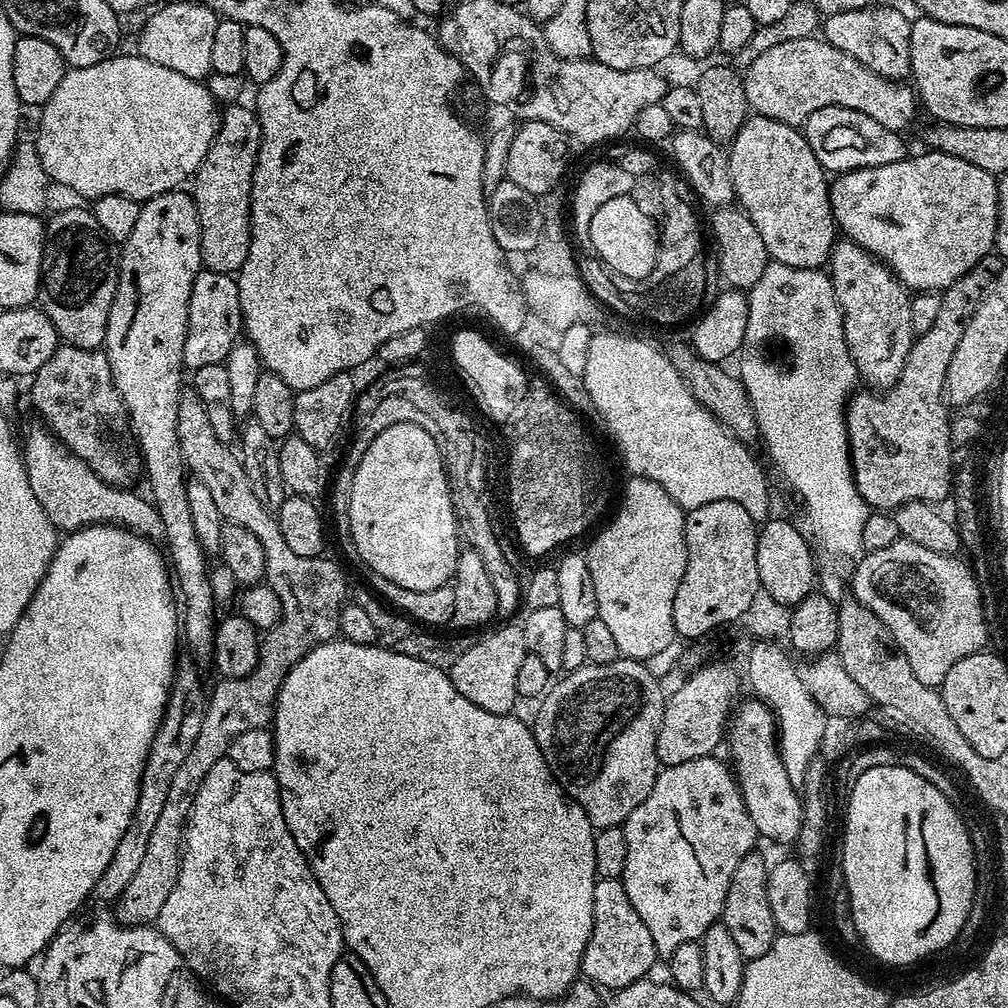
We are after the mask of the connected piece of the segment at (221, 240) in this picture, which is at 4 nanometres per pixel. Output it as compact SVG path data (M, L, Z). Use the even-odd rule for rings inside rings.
M240 104L230 105L225 112L223 109L218 116L216 137L196 171L196 185L190 188L200 223L200 262L207 271L236 274L246 262L252 233L252 179L259 149L260 120L255 111Z

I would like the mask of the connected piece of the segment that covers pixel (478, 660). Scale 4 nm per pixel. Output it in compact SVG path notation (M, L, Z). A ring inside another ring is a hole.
M508 622L505 628L496 628L489 636L477 639L454 662L450 675L458 694L462 698L470 698L474 706L482 706L482 710L490 710L494 714L508 714L518 703L516 687L518 686L518 669L522 667L522 658L529 656L529 650L524 641L524 629L519 623Z

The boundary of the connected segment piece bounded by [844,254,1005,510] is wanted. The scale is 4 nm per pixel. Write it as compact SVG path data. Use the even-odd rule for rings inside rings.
M999 255L984 256L958 282L943 289L940 301L941 308L930 330L919 333L912 341L912 349L906 358L906 366L902 366L902 374L898 374L898 382L884 391L857 391L849 399L844 414L844 425L848 427L848 452L852 455L852 477L858 486L858 494L868 503L872 510L894 510L906 502L926 500L941 502L949 497L948 491L948 455L953 446L951 440L951 424L949 405L946 403L944 383L948 377L950 358L954 350L958 350L961 340L974 310L978 310L980 300L994 282L996 275L1002 270L1005 261Z

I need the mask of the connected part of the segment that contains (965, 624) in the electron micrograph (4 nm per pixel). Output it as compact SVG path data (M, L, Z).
M901 538L886 546L886 550L865 554L850 581L851 595L882 618L893 642L910 662L910 670L918 674L918 682L926 682L926 686L934 689L939 689L946 674L950 674L950 666L962 662L962 658L970 658L970 654L985 651L990 644L988 620L984 617L976 573L964 560L956 559L960 558L926 550L926 546L918 546L918 542Z

